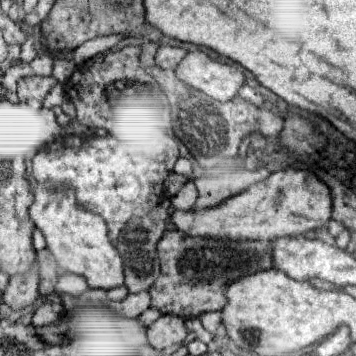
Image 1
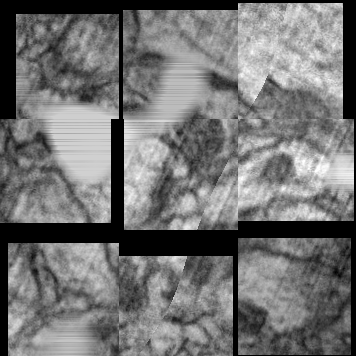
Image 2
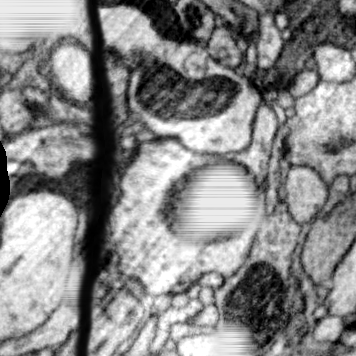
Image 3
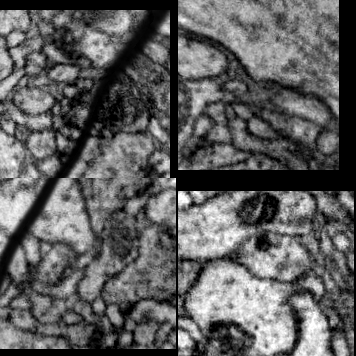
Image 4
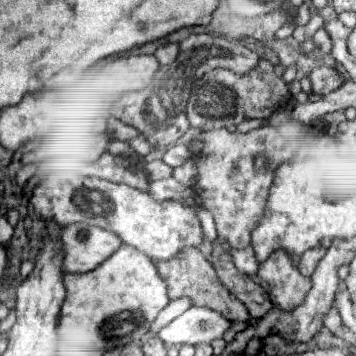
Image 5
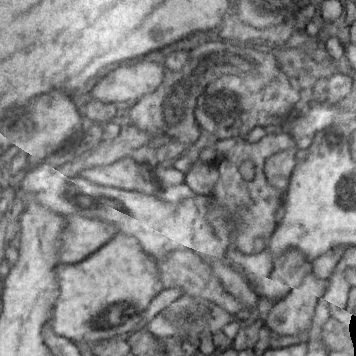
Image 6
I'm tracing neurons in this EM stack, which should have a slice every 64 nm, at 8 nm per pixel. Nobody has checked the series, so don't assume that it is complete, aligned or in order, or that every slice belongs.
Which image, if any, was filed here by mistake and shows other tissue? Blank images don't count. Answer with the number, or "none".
3

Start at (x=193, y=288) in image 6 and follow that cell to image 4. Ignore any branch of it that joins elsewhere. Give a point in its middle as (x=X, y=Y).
(x=159, y=273)

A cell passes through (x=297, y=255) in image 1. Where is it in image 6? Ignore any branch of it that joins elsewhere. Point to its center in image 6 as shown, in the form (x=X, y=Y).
(x=84, y=235)

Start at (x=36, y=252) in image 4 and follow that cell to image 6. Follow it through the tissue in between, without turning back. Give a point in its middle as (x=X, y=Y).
(x=324, y=267)

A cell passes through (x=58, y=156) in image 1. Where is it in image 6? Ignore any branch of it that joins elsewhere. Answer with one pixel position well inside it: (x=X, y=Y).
(x=254, y=229)

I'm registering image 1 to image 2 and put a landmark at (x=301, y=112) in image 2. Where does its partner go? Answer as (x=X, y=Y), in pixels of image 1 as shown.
(x=307, y=125)

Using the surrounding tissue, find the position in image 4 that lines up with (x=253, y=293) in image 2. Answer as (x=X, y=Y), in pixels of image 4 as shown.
(x=242, y=317)

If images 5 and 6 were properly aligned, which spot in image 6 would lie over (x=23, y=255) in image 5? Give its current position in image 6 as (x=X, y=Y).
(x=10, y=247)

